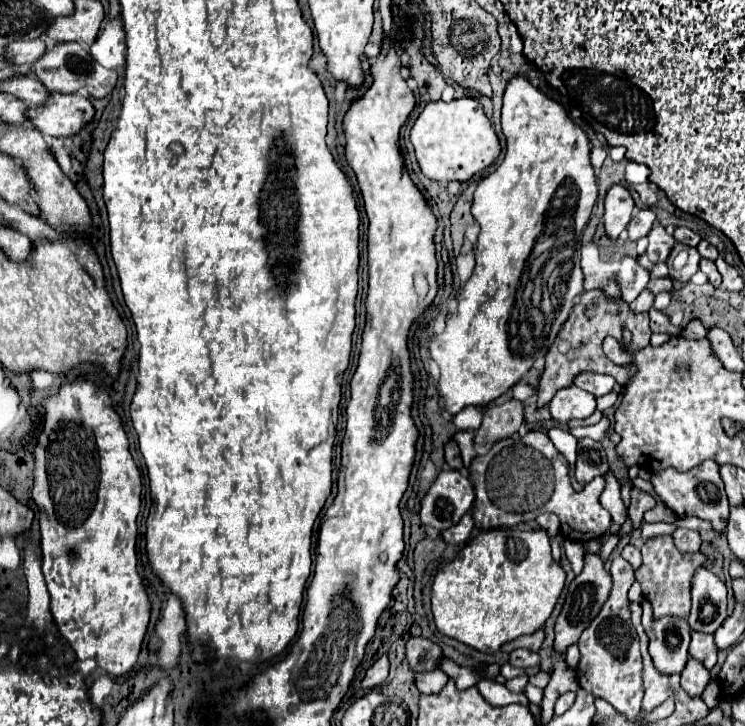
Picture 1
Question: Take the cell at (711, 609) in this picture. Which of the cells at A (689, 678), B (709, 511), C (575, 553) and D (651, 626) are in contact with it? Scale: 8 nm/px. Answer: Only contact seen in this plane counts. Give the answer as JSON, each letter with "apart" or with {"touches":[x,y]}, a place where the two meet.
{"A":"apart","B":"apart","C":"apart","D":{"touches":[688,623]}}

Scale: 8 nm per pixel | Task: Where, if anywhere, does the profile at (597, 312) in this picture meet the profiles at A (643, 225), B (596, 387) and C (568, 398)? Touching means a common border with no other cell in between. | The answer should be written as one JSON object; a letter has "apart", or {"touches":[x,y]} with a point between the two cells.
{"A":"apart","B":{"touches":[596,372]},"C":{"touches":[558,390]}}

